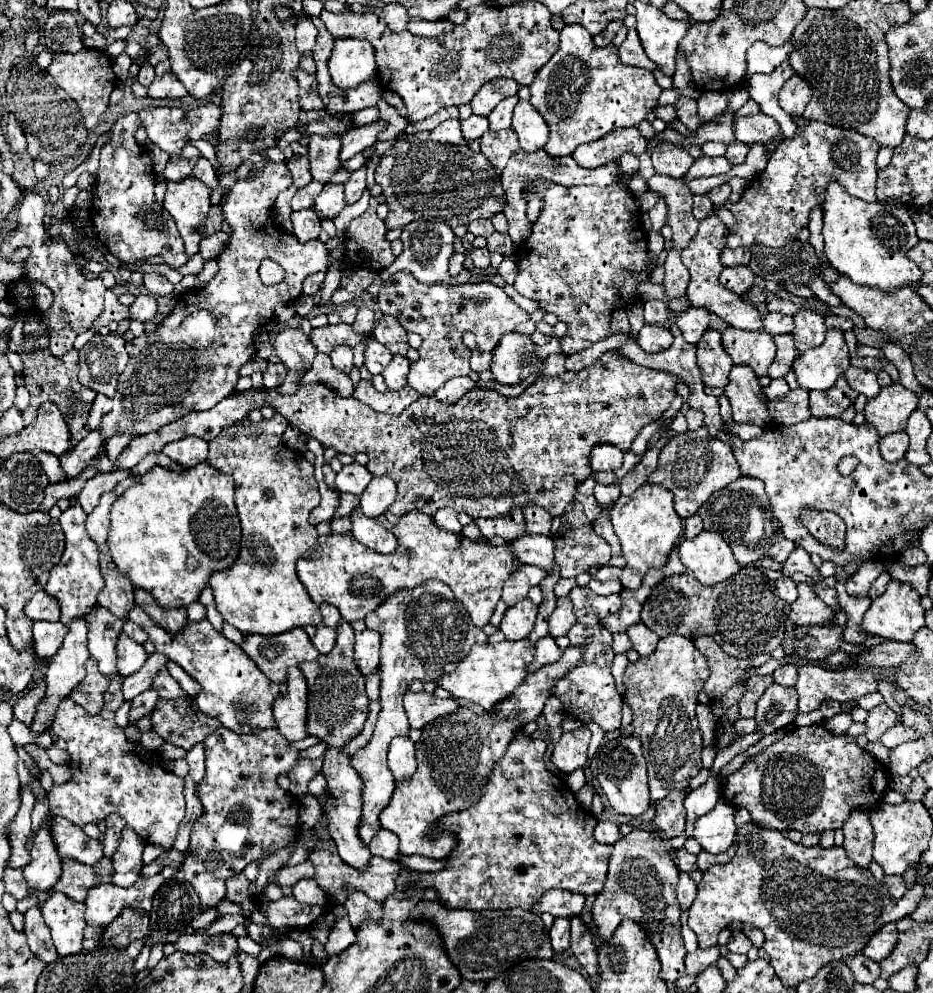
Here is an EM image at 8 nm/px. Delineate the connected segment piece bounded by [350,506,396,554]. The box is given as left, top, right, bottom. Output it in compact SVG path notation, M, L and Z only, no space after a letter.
M356 506L350 514L350 520L352 520L352 536L372 548L374 552L380 552L380 554L390 554L392 550L396 550L396 538L392 532L388 532L378 520L374 518L368 518L362 514L360 506Z

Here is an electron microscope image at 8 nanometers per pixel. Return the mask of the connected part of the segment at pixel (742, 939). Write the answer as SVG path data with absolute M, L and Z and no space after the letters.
M734 930L728 948L730 948L730 952L736 952L736 954L748 954L750 948L754 948L754 944L750 942L750 938L744 932L736 932Z

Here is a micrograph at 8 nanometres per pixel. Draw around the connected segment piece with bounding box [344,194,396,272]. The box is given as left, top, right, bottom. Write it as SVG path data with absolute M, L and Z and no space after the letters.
M384 194L372 196L370 208L350 222L344 236L346 264L378 272L396 260L396 256L390 250L390 242L384 238L386 226L376 216L376 206L384 200Z

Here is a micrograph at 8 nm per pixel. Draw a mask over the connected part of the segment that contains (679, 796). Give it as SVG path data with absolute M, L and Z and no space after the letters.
M676 790L668 794L664 800L656 802L656 814L652 818L652 830L660 838L672 838L680 836L684 832L684 818L686 818L686 808L684 808L684 790Z

